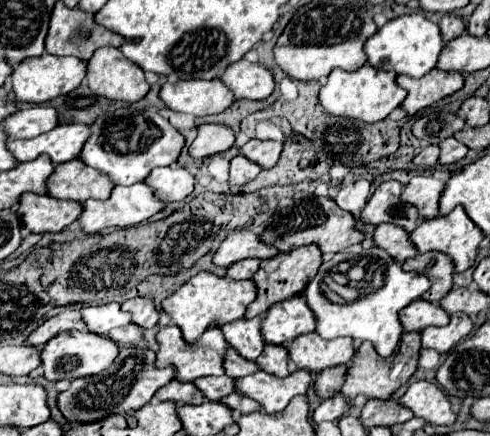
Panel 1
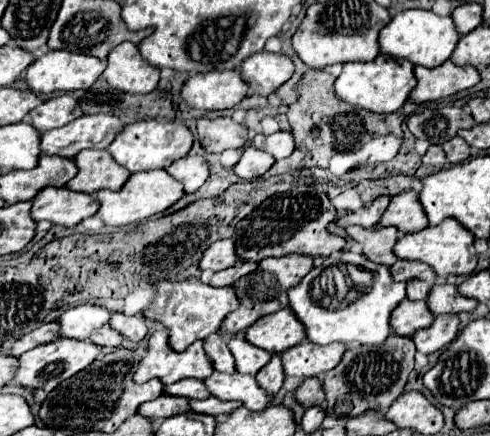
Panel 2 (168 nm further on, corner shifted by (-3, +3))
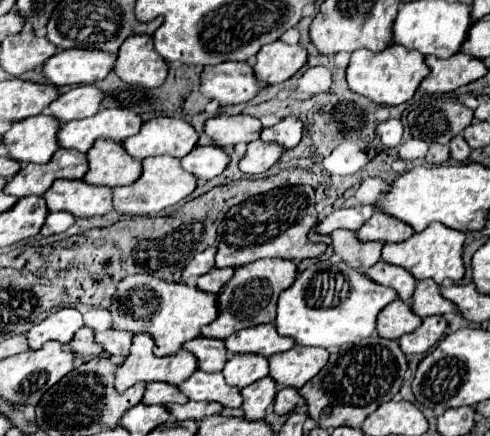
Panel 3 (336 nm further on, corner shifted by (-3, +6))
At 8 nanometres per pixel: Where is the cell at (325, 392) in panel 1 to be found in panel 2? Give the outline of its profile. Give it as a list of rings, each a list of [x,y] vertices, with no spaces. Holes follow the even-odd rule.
[[[306,378],[300,382],[300,386],[294,390],[294,398],[298,404],[304,408],[312,406],[322,406],[324,404],[324,392],[322,392],[322,382],[318,378]]]

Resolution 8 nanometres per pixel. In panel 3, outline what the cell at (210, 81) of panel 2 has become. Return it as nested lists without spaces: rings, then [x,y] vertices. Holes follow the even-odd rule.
[[[226,61],[222,65],[204,67],[200,77],[200,93],[216,99],[222,107],[250,101],[258,93],[258,81],[248,63]]]

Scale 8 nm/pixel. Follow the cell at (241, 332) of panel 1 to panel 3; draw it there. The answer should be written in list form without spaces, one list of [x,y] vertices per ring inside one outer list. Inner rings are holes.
[[[236,353],[228,359],[222,373],[228,385],[244,389],[246,385],[268,375],[268,357],[258,357],[256,353]]]

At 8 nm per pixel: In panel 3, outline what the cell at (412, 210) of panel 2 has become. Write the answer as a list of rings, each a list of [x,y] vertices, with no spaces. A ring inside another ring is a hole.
[[[376,211],[358,231],[356,231],[358,239],[362,241],[386,241],[386,243],[396,243],[396,241],[406,241],[408,237],[414,235],[414,229],[404,223],[398,221],[396,217]]]

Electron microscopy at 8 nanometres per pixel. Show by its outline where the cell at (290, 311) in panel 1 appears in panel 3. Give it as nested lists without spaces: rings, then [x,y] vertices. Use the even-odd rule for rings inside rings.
[[[274,323],[254,325],[250,329],[242,329],[234,333],[234,337],[226,339],[226,349],[230,355],[234,353],[260,353],[270,357],[274,353],[282,353],[292,349],[296,343],[292,337],[284,337],[276,331]]]

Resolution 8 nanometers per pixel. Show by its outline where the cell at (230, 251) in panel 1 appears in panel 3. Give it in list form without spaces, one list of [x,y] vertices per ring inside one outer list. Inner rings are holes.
[[[212,245],[210,249],[204,249],[202,253],[196,253],[196,257],[184,267],[184,271],[182,271],[182,281],[188,283],[188,285],[196,283],[196,279],[198,279],[200,275],[208,273],[208,271],[214,267],[214,263],[216,263],[214,259],[216,259],[216,247],[214,247],[214,245]]]

